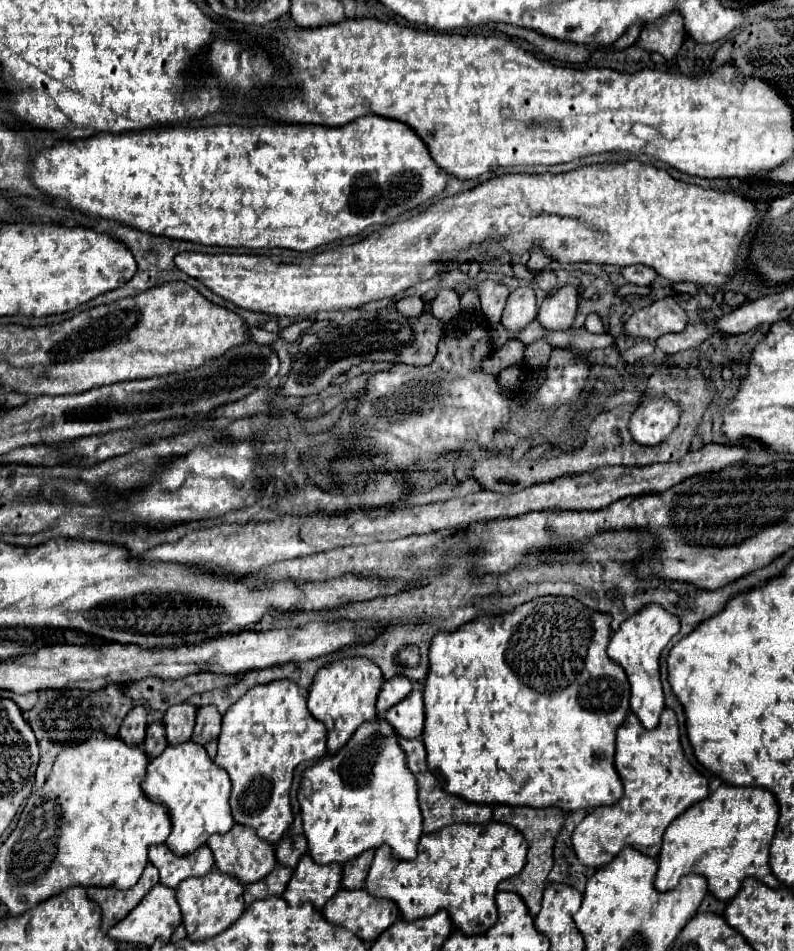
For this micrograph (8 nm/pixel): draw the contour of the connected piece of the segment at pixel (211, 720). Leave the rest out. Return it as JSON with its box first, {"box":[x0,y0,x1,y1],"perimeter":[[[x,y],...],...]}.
{"box":[192,705,222,745],"perimeter":[[[212,705],[200,707],[198,717],[196,717],[196,727],[192,733],[192,741],[198,745],[206,745],[206,743],[218,739],[220,723],[222,723],[222,715],[218,713],[216,707],[212,707]]]}

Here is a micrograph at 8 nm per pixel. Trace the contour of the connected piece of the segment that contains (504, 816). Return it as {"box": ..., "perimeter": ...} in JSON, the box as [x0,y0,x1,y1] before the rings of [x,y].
{"box":[492,805,566,917],"perimeter":[[[496,805],[492,809],[492,821],[496,823],[504,823],[504,825],[510,825],[514,829],[518,829],[524,839],[528,841],[528,857],[526,857],[526,865],[524,869],[502,881],[498,885],[498,891],[512,891],[516,895],[522,897],[522,901],[526,903],[530,915],[534,917],[538,911],[540,911],[540,903],[542,903],[542,891],[546,887],[546,877],[552,869],[552,847],[554,847],[554,839],[564,823],[564,817],[566,813],[558,807],[546,807],[546,809],[530,809],[530,807],[510,807],[510,805]]]}

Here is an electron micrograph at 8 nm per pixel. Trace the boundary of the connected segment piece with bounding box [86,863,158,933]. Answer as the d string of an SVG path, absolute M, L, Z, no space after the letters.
M148 863L140 881L128 891L118 891L112 887L110 889L88 887L86 889L88 899L98 903L102 909L102 931L108 933L108 929L114 923L122 921L156 883L158 883L158 871L156 871L156 867L152 867L152 863Z

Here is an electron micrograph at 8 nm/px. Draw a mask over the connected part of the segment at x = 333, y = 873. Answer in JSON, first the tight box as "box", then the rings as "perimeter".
{"box":[282,855,342,911],"perimeter":[[[304,855],[294,869],[292,879],[288,881],[288,887],[282,895],[282,899],[288,905],[300,905],[300,903],[312,903],[316,911],[324,907],[332,895],[340,889],[340,875],[342,867],[334,863],[332,867],[316,867],[308,855]]]}

